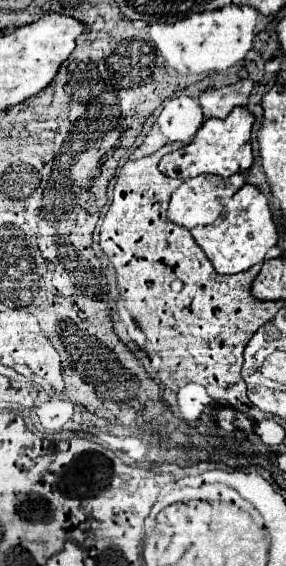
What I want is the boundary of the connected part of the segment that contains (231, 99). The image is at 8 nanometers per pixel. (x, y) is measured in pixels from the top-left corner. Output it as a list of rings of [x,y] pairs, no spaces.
[[[244,80],[240,88],[224,86],[218,90],[208,90],[200,94],[200,106],[206,118],[226,118],[232,108],[246,106],[246,100],[254,88],[252,80]]]

